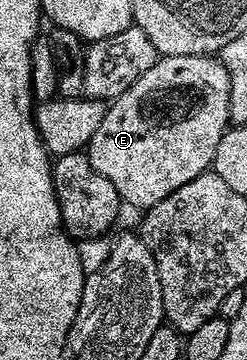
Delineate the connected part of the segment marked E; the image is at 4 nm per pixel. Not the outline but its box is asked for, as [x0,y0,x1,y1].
[86,55,230,211]

